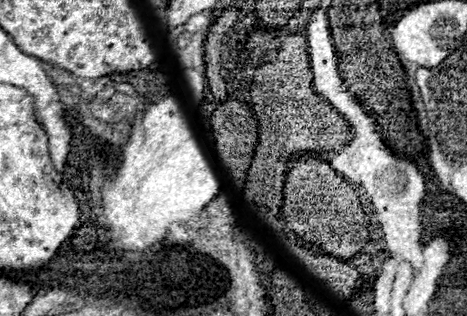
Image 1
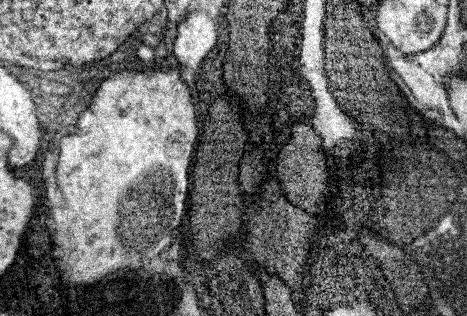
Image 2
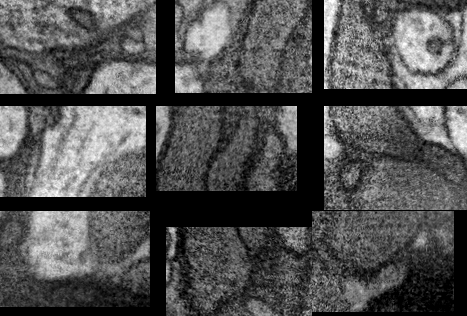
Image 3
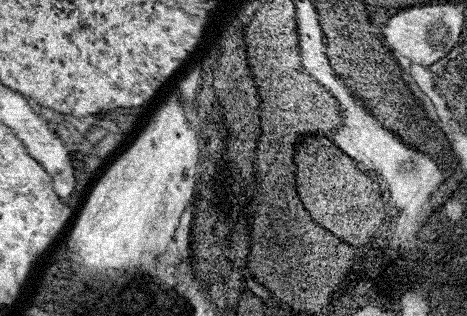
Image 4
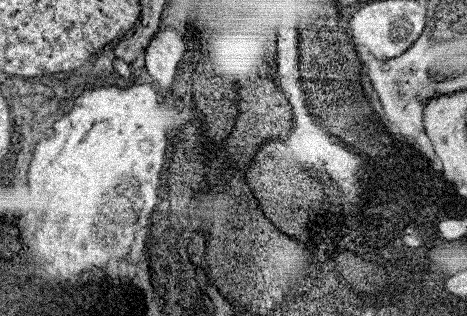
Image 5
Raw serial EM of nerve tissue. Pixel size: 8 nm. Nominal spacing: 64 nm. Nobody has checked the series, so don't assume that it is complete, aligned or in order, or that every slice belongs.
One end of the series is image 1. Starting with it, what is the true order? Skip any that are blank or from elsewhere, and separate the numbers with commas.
1, 4, 5, 2, 3

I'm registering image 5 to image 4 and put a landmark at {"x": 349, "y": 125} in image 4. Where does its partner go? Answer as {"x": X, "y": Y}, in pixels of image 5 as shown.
{"x": 308, "y": 133}

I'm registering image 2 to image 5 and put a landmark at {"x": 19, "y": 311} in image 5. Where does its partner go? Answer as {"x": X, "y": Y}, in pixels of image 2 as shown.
{"x": 53, "y": 310}

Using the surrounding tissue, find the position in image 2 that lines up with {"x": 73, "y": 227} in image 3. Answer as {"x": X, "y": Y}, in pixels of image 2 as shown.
{"x": 94, "y": 233}

